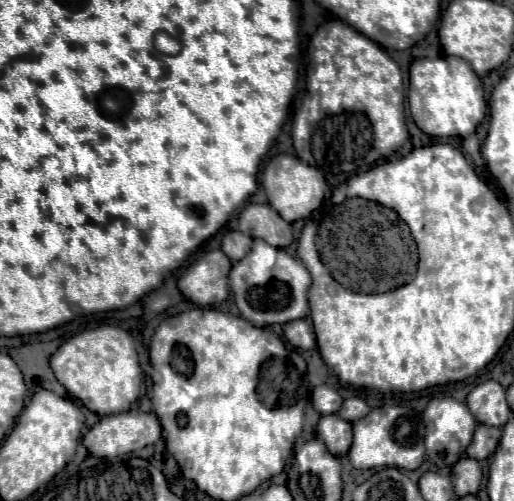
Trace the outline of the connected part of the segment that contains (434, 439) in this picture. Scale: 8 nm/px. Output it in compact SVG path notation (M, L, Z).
M441 397L441 399L433 399L425 413L425 427L427 427L427 435L425 435L425 447L427 447L427 455L429 459L439 467L451 467L457 459L461 459L461 455L465 455L467 445L471 443L473 431L477 427L477 421L473 419L469 407L465 407L465 403L459 403L451 397Z

